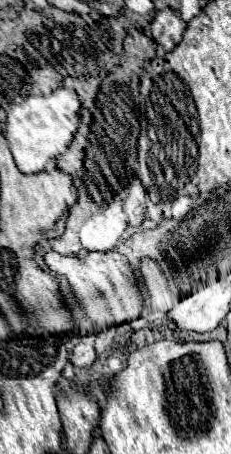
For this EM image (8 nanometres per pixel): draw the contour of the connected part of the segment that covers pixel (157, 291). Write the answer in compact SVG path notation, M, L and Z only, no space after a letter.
M142 259L140 273L142 273L144 283L146 283L146 287L148 287L148 293L150 293L150 297L152 297L152 307L154 307L154 309L166 309L166 307L168 307L170 291L168 291L166 277L162 275L158 263L152 261L152 259Z

